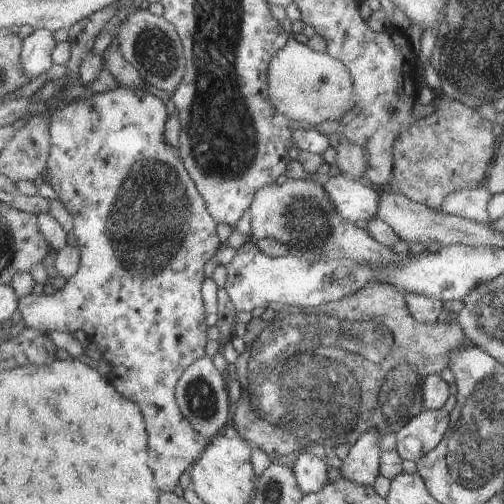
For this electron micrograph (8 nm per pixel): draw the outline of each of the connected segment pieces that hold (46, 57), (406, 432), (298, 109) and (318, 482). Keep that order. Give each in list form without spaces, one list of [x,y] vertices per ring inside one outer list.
[[[36,29],[35,34],[24,40],[22,66],[30,80],[46,74],[54,66],[53,55],[57,47],[58,40],[48,29]]]
[[[445,409],[420,412],[398,430],[398,455],[403,460],[416,463],[441,444],[448,424],[449,413]]]
[[[292,36],[286,46],[268,62],[268,98],[270,106],[276,108],[288,120],[306,122],[311,126],[318,123],[338,120],[343,122],[351,113],[354,104],[352,80],[344,64],[327,53],[312,50],[298,43]]]
[[[310,451],[300,453],[292,468],[300,492],[303,495],[310,495],[321,491],[329,482],[328,467],[324,461]]]

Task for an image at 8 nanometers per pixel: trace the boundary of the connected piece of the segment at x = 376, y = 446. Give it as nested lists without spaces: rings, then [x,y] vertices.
[[[370,430],[361,435],[350,448],[348,457],[342,462],[341,476],[362,486],[373,486],[374,480],[379,476],[383,453],[381,440],[382,434],[378,430]]]

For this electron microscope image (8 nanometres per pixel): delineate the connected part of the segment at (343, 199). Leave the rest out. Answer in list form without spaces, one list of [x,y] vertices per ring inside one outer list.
[[[342,174],[333,178],[324,178],[322,186],[334,210],[344,220],[365,225],[376,217],[380,194],[375,186]]]

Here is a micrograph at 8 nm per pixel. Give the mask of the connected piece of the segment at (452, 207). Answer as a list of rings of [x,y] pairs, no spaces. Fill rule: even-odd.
[[[483,185],[477,188],[466,188],[452,192],[442,202],[442,214],[463,217],[473,222],[489,223],[488,202],[493,195]]]

